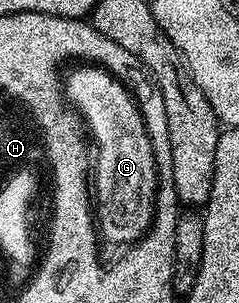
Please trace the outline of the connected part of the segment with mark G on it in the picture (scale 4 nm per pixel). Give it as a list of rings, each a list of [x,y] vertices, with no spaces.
[[[78,63],[70,74],[64,77],[64,97],[76,110],[85,128],[94,136],[94,145],[98,148],[98,170],[92,177],[98,180],[96,185],[96,229],[103,242],[114,247],[129,247],[141,239],[154,221],[154,196],[158,194],[158,167],[154,164],[154,152],[150,136],[138,103],[129,89],[118,78],[103,69],[89,63]]]

